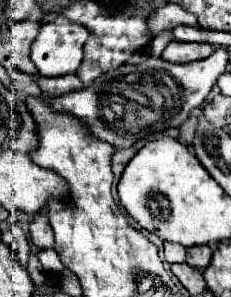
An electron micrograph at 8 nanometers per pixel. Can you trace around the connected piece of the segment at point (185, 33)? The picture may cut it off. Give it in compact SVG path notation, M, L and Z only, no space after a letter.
M177 25L173 29L173 37L177 41L205 41L205 43L213 43L213 31L197 31L191 25Z

